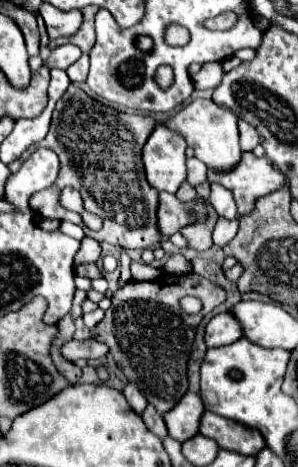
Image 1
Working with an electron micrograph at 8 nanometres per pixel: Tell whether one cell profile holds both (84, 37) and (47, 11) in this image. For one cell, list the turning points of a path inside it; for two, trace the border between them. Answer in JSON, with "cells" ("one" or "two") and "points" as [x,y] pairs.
{"cells":"two","points":[[49,39],[70,37],[71,35],[77,33],[77,31],[81,28],[83,22],[82,10]]}

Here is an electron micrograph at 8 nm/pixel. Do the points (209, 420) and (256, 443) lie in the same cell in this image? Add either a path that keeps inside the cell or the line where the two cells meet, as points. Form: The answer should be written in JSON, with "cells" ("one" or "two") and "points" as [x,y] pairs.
{"cells":"one","points":[[233,434]]}

